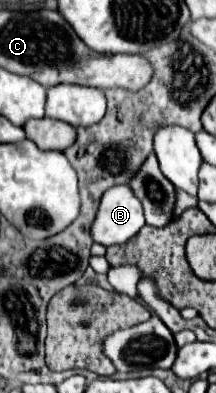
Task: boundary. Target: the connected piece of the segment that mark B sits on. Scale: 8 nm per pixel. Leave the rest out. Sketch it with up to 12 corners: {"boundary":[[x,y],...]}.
{"boundary":[[130,186],[104,192],[92,238],[124,244],[144,226]]}

